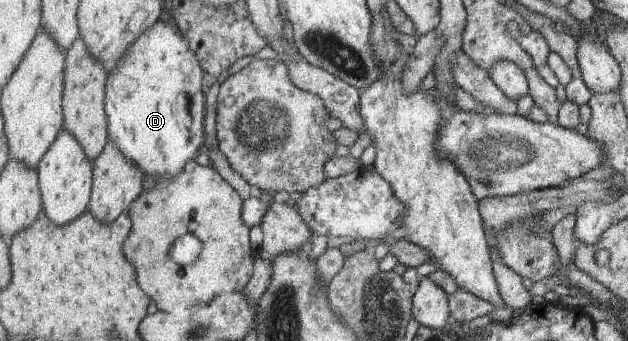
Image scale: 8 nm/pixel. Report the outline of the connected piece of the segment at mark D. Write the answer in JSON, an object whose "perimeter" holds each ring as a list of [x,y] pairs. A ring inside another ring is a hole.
{"perimeter":[[[166,18],[141,34],[127,57],[109,70],[105,100],[108,137],[146,176],[170,178],[198,155],[206,141],[203,79],[202,63],[190,41]]]}

